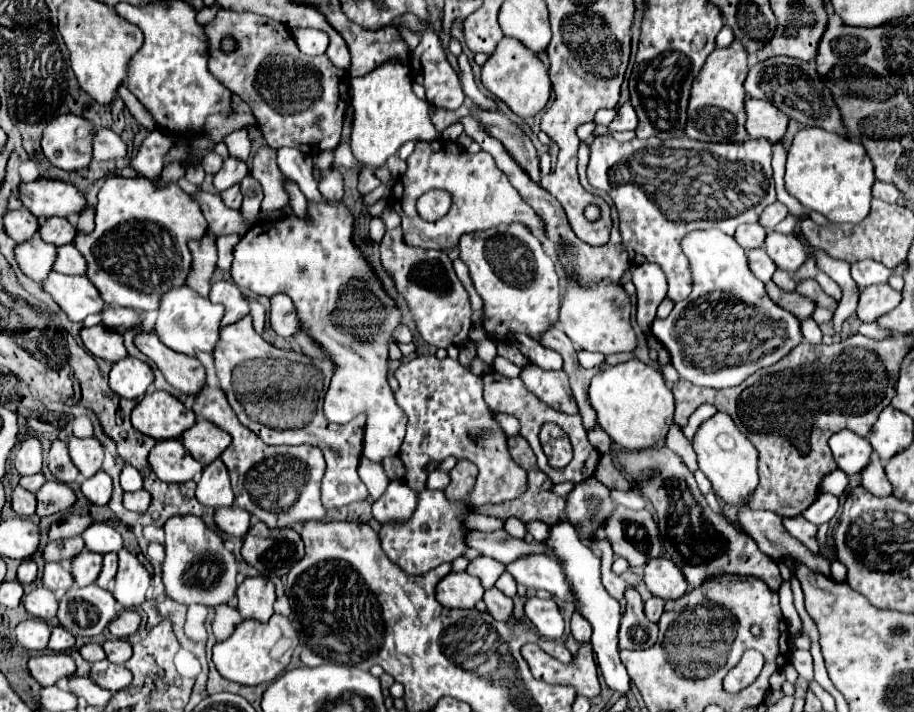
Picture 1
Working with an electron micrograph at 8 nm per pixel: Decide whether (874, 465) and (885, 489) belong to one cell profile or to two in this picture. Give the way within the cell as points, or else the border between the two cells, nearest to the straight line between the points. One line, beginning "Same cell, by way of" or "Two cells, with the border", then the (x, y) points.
Same cell, by way of (874, 480)

